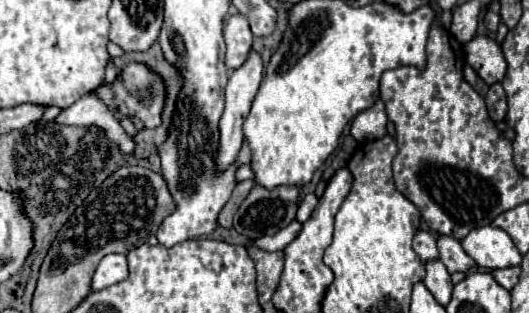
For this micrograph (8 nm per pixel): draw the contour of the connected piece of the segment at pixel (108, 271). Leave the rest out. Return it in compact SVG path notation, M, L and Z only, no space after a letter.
M110 253L106 255L98 269L94 271L94 277L92 277L92 291L100 291L100 289L106 289L118 281L124 281L126 279L126 273L128 273L128 265L126 265L126 255L122 253Z

